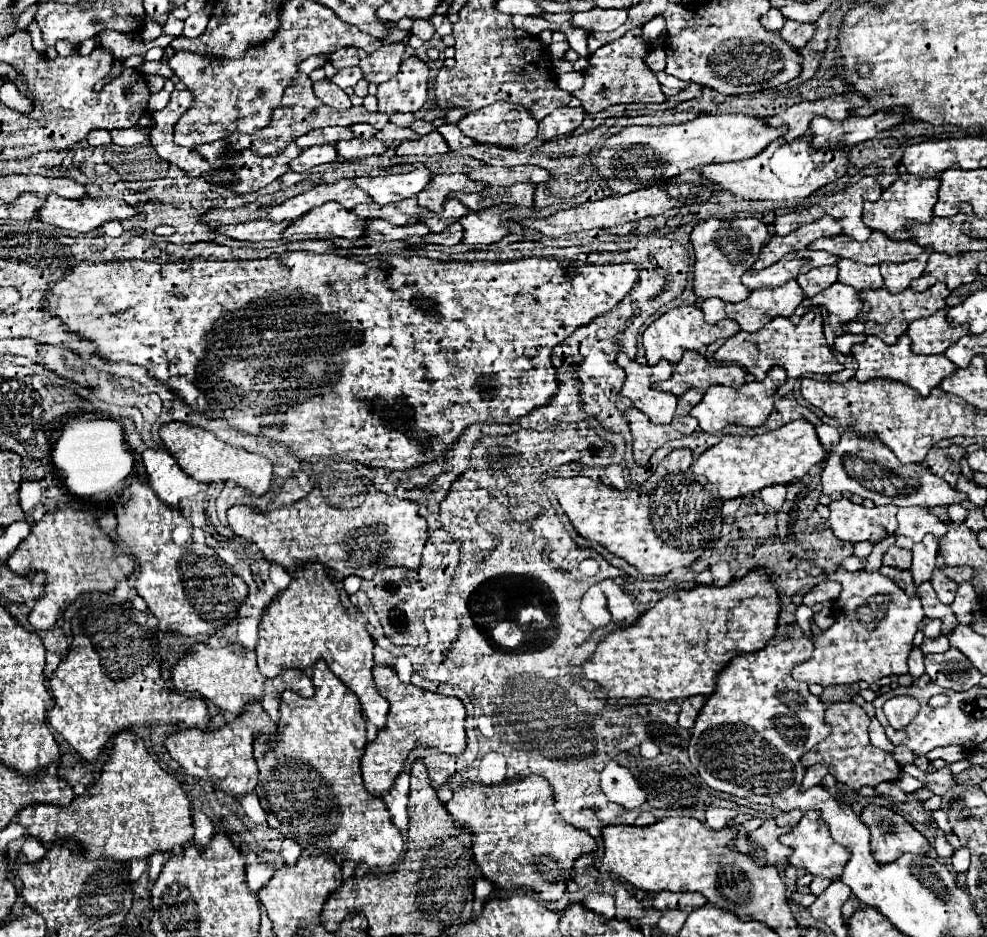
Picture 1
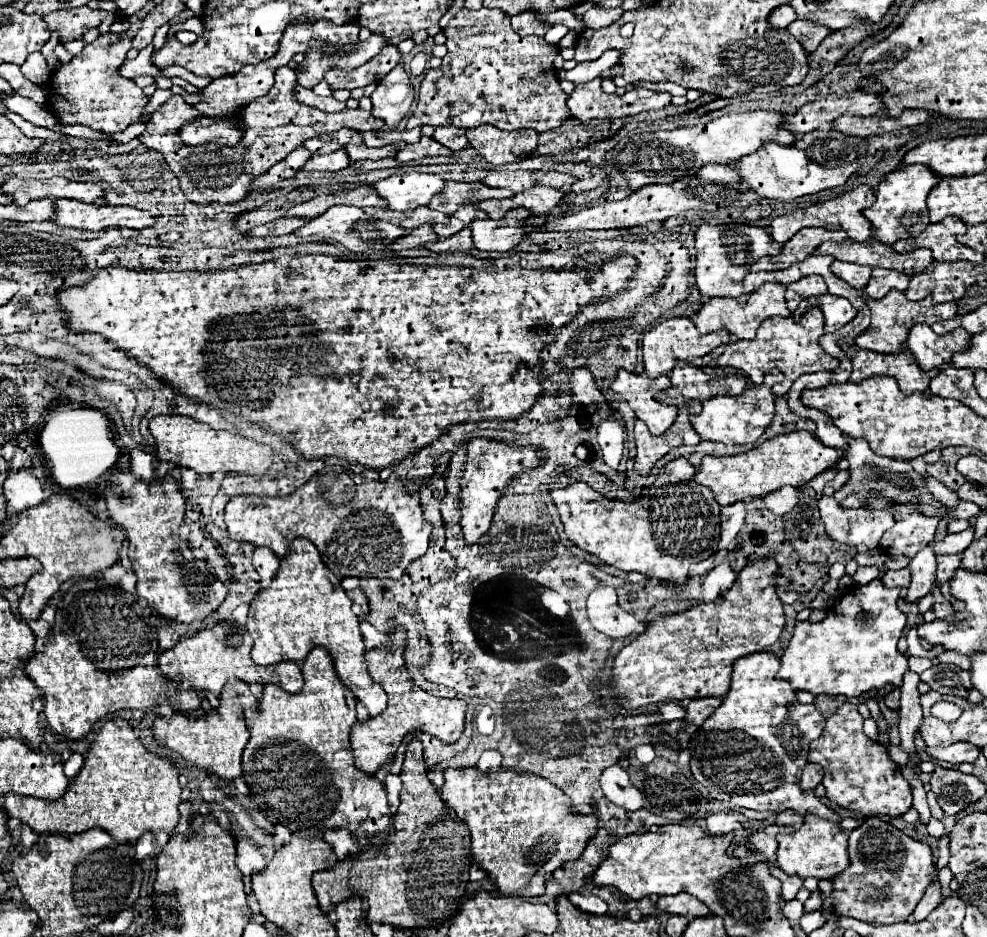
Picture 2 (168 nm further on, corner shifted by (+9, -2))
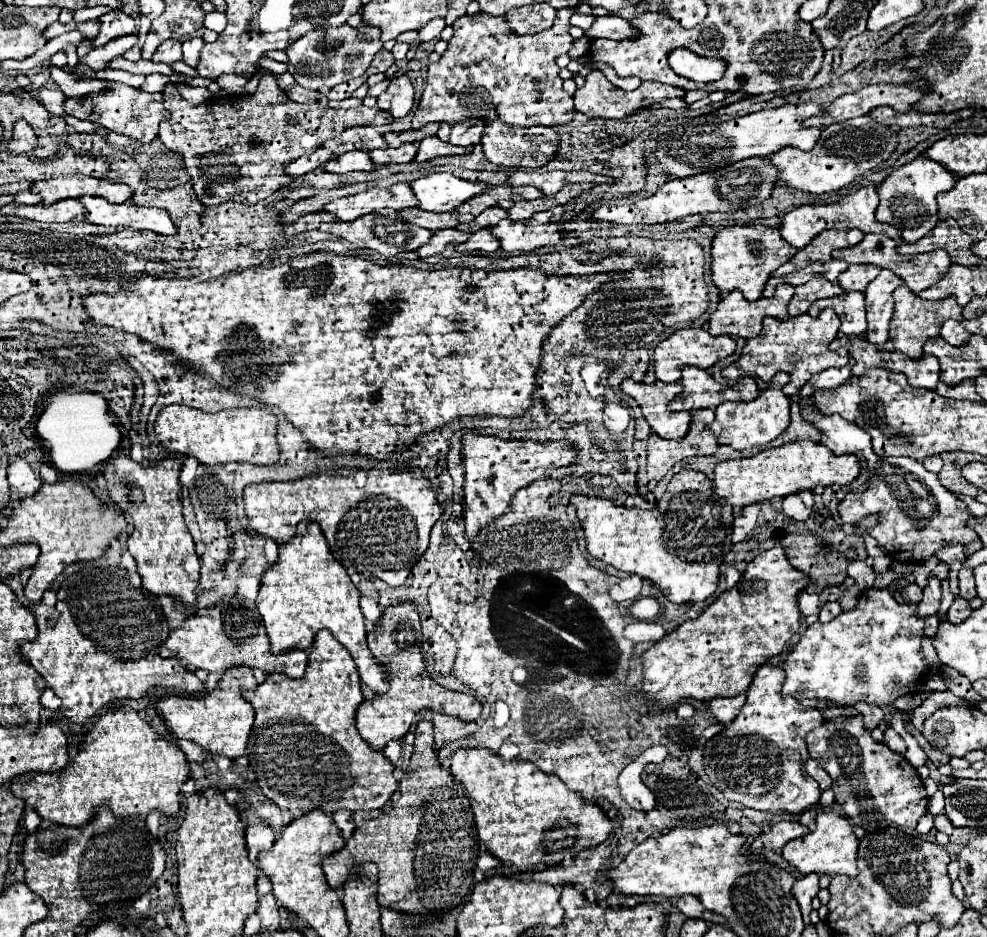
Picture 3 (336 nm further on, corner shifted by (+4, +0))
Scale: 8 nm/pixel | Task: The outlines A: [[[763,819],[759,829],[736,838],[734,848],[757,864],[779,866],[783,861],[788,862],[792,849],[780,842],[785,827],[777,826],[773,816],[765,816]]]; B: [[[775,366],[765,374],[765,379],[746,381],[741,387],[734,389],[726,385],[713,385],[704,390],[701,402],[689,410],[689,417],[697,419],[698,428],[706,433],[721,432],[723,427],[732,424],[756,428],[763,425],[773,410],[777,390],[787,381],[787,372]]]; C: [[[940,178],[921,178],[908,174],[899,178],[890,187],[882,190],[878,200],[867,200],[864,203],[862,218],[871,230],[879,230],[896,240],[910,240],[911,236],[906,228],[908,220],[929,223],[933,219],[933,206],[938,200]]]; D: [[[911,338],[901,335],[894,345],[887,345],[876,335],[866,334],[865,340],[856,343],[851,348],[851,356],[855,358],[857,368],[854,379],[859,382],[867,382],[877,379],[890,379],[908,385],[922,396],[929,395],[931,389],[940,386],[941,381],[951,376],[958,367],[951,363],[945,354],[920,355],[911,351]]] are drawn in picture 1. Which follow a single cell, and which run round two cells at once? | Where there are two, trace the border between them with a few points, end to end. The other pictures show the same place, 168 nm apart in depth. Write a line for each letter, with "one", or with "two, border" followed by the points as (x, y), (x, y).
A: one
B: one
C: one
D: one

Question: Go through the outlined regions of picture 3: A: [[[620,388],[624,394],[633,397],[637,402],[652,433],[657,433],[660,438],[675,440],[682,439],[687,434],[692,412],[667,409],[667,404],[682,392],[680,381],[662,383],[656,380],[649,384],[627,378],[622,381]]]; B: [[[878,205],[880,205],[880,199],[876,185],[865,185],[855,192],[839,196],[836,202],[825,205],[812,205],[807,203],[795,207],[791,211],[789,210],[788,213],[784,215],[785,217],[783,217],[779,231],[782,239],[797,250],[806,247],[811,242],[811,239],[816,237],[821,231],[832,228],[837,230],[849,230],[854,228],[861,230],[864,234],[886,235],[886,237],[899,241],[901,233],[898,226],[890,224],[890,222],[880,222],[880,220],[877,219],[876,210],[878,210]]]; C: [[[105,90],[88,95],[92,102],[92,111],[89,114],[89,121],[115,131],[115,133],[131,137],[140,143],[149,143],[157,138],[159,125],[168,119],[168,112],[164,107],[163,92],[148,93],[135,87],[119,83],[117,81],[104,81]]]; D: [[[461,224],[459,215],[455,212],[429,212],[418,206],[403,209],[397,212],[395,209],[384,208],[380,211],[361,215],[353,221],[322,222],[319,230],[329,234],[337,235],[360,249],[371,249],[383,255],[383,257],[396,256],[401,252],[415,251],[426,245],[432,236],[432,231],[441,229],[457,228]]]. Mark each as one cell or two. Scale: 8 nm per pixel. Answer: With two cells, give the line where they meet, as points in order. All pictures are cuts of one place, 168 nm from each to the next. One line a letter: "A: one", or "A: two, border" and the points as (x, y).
A: one
B: one
C: one
D: two, border (397, 213), (406, 220), (427, 228), (431, 232)

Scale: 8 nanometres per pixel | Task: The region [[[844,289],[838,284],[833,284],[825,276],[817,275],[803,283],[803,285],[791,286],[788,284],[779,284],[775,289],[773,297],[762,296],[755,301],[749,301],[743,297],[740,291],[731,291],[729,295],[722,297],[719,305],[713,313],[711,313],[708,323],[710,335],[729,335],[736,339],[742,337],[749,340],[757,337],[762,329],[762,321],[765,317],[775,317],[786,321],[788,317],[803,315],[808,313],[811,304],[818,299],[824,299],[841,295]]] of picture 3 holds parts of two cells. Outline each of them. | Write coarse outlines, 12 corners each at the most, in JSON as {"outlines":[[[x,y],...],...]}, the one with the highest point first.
{"outlines":[[[817,275],[794,286],[788,303],[791,317],[808,313],[818,299],[844,289]],[[794,286],[755,301],[731,291],[711,313],[710,335],[749,340],[765,317],[786,321]]]}

